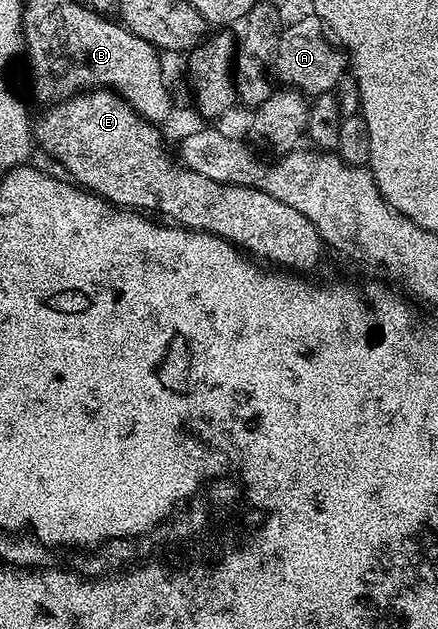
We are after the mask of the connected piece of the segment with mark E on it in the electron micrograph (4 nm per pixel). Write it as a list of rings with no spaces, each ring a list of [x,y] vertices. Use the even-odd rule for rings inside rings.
[[[107,89],[82,91],[79,95],[70,95],[59,100],[34,119],[34,143],[52,159],[57,159],[71,178],[83,190],[100,195],[110,203],[125,209],[139,209],[144,213],[161,211],[173,224],[196,231],[208,231],[211,235],[222,237],[226,242],[234,244],[241,251],[268,265],[280,269],[291,269],[296,273],[312,273],[320,263],[320,247],[322,240],[318,229],[298,209],[290,209],[290,205],[278,201],[278,197],[270,197],[257,187],[239,187],[233,183],[210,181],[201,173],[189,171],[175,158],[164,155],[164,139],[160,136],[161,128],[149,123],[131,107],[121,95]]]

